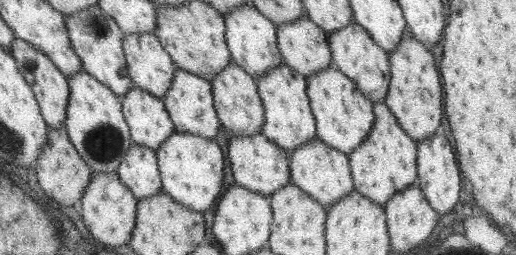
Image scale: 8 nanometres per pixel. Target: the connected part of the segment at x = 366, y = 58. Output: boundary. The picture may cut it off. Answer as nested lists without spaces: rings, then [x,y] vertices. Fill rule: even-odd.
[[[355,21],[350,22],[345,28],[331,32],[329,40],[335,65],[351,80],[354,80],[357,87],[373,103],[384,101],[392,79],[392,67],[385,48],[380,47],[366,31],[366,28]]]

